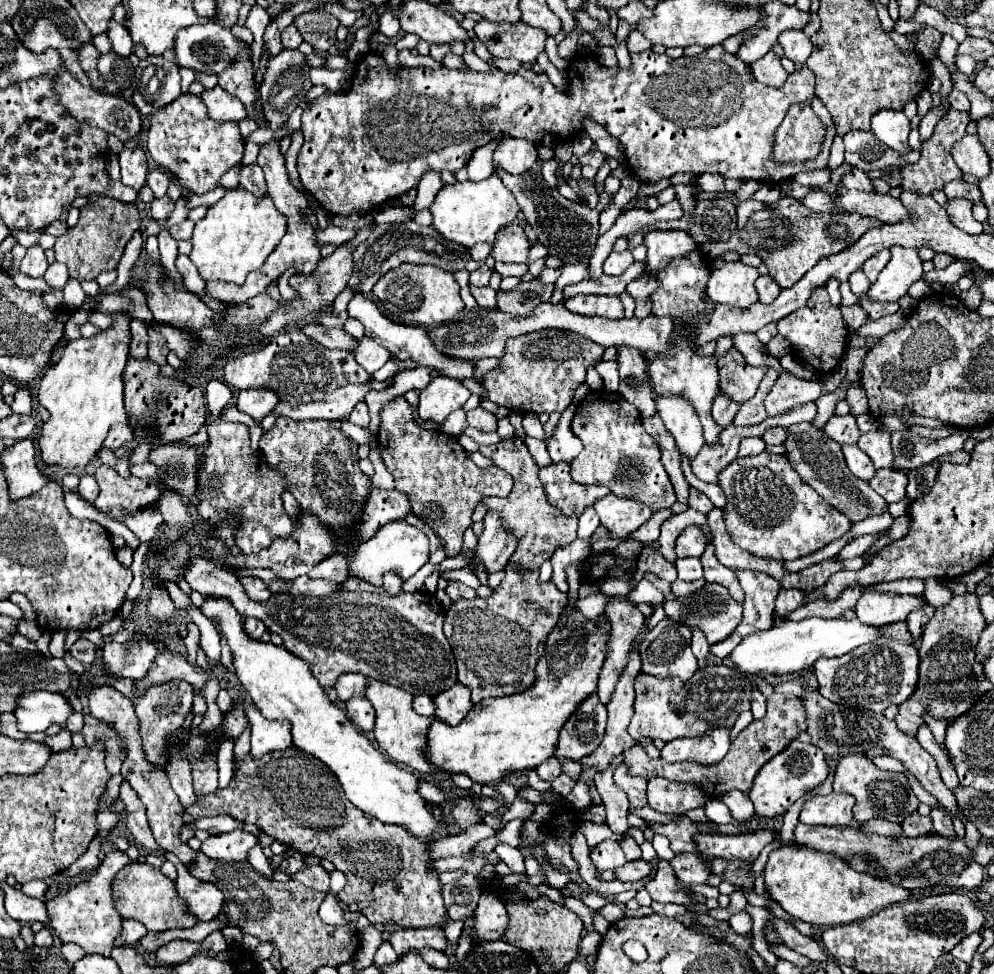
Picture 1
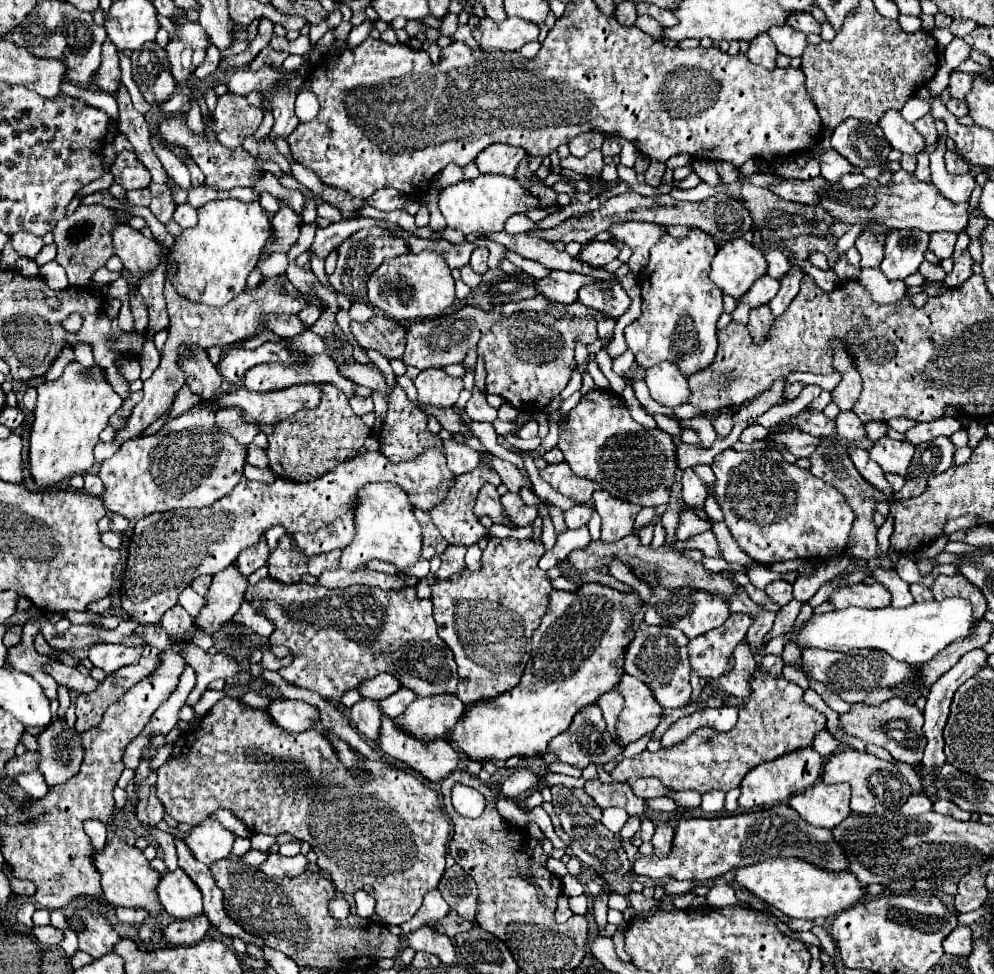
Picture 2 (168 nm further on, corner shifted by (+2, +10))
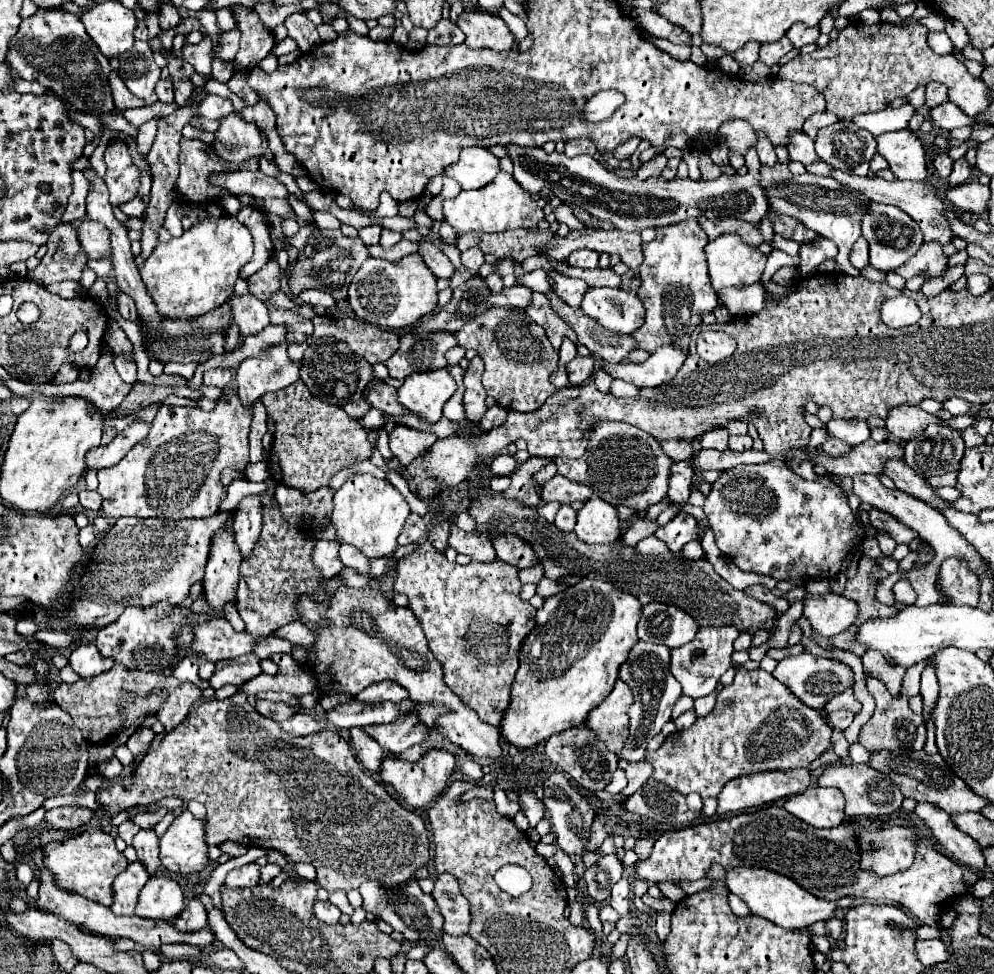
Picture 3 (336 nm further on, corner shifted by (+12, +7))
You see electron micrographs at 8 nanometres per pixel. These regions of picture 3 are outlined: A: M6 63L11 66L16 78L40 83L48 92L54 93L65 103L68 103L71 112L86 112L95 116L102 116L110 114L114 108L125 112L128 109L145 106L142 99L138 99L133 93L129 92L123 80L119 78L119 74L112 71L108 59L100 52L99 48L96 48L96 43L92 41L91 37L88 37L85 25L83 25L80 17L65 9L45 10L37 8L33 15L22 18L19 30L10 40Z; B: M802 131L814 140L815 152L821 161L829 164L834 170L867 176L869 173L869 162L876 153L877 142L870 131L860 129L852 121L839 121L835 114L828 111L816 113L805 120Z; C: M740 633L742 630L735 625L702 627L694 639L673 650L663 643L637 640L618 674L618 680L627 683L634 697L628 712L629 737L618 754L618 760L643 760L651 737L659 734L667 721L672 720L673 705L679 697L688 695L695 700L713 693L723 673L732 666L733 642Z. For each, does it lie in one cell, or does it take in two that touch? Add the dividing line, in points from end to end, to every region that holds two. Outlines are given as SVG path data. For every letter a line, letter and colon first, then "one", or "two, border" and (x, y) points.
A: two, border (111, 69), (107, 75), (107, 83), (115, 107)
B: two, border (838, 121), (836, 120), (823, 127), (816, 134), (814, 140)
C: two, border (671, 650), (669, 668), (674, 678), (680, 684), (682, 694)

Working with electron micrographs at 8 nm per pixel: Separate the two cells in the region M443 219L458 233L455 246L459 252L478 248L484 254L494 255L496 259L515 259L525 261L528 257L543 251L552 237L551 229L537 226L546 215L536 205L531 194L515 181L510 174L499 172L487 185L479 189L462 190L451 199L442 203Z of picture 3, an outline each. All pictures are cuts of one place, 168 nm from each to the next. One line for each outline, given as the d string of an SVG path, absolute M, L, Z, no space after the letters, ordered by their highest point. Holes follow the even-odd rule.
M504 171L499 172L487 185L479 189L462 190L454 198L445 199L442 204L444 221L458 234L470 231L500 233L512 229L531 229L538 227L539 222L546 217L531 194L524 191L514 177Z
M539 227L512 229L500 233L470 231L458 234L455 246L459 252L478 248L484 254L494 255L496 259L505 260L505 257L508 257L522 262L543 251L554 235L556 234L551 229L539 229Z

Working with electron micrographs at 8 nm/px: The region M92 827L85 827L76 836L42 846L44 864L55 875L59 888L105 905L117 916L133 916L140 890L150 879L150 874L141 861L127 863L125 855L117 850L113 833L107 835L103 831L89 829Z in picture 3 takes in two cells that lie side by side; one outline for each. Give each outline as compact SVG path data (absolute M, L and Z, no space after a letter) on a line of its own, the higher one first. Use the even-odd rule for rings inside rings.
M87 826L82 832L59 841L52 841L42 846L44 864L55 875L56 885L61 889L78 893L91 901L111 907L113 902L112 884L119 874L127 869L129 863L125 855L117 850L113 833L107 835L97 829Z
M141 861L129 864L112 884L113 902L110 907L112 913L117 916L133 916L140 890L148 879L150 874Z

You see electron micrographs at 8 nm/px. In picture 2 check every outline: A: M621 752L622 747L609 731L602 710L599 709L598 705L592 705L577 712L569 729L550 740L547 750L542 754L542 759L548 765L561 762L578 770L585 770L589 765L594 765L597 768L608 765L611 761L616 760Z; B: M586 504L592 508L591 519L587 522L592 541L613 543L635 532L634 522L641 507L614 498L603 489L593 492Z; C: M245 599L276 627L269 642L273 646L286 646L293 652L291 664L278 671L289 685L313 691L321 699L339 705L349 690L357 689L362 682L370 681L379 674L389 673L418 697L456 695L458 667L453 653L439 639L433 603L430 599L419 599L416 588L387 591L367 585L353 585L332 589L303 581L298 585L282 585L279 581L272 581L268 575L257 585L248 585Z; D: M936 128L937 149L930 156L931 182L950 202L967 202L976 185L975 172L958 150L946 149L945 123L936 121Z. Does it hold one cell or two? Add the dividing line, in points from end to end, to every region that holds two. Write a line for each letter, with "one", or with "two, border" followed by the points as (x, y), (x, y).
A: one
B: two, border (591, 499), (594, 501), (593, 505), (600, 517), (600, 539)
C: one
D: two, border (946, 149), (943, 160), (945, 167), (951, 173), (958, 174), (971, 170)

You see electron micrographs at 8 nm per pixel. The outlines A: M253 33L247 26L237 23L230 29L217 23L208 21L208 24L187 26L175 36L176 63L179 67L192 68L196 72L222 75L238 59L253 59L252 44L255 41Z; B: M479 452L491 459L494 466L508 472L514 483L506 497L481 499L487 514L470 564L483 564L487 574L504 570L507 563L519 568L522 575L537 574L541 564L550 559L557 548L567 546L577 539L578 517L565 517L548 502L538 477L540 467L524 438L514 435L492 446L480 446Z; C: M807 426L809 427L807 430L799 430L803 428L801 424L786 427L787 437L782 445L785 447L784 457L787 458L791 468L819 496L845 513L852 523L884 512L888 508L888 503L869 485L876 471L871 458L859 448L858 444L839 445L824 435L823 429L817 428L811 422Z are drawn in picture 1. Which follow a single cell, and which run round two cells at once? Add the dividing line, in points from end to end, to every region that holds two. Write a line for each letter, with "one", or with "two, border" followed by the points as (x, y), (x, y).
A: two, border (230, 28), (234, 35), (251, 46)
B: two, border (487, 513), (492, 511), (501, 526), (515, 539), (515, 547), (508, 558), (509, 562)
C: two, border (841, 445), (840, 450), (846, 467), (856, 477), (868, 481)

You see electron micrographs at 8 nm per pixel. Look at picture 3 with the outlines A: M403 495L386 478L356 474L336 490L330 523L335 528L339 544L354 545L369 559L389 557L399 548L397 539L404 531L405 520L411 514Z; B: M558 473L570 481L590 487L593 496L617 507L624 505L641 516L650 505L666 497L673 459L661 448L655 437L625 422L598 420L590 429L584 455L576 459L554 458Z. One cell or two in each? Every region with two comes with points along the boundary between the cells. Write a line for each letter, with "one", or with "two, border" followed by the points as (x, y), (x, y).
A: one
B: one

